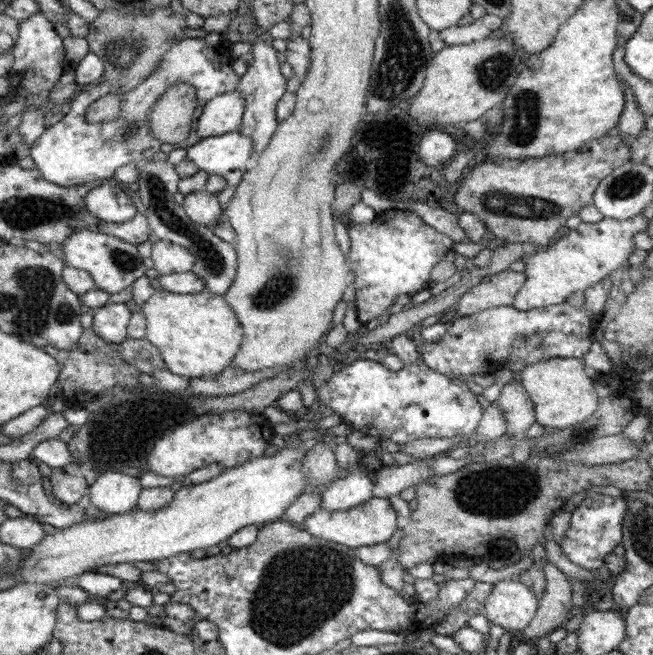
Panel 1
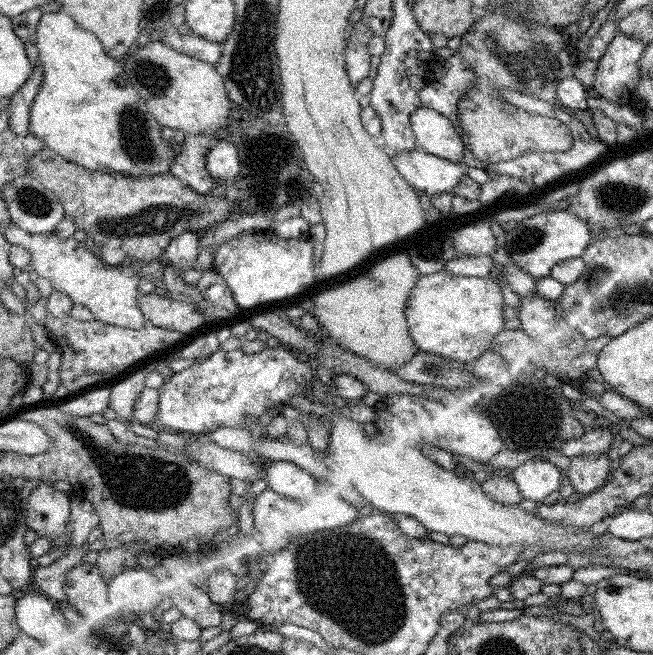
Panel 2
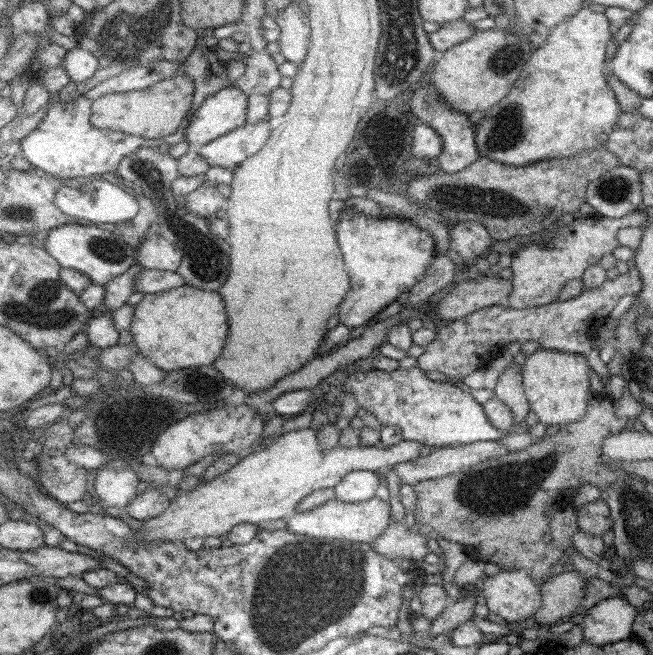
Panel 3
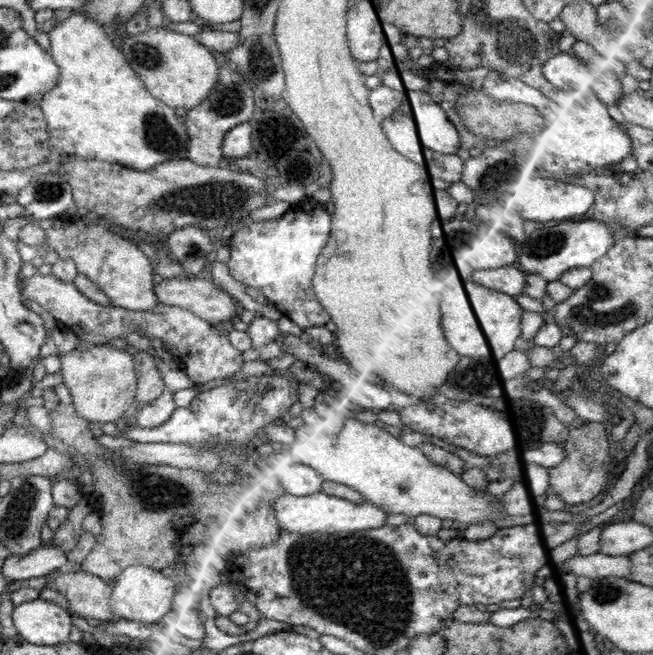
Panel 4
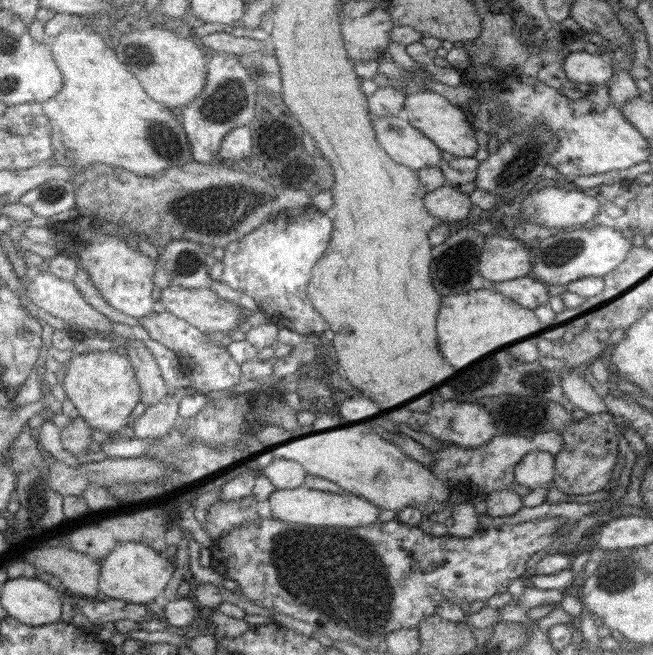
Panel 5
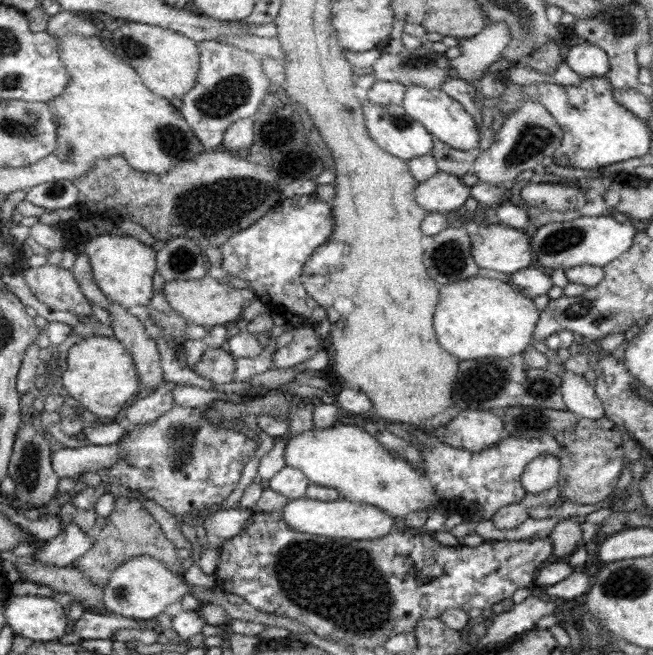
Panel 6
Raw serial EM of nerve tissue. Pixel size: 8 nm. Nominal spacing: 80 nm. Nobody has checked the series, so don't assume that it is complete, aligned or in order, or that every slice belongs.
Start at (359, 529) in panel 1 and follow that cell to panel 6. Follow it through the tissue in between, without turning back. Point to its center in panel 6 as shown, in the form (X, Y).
(344, 519)

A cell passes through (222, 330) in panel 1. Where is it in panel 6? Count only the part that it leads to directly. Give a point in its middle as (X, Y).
(477, 318)

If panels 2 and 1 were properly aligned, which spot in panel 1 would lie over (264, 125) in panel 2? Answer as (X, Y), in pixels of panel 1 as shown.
(390, 107)

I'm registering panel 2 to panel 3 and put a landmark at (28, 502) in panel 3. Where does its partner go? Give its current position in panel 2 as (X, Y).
(625, 493)

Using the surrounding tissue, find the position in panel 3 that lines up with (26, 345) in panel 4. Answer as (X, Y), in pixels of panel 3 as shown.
(629, 343)

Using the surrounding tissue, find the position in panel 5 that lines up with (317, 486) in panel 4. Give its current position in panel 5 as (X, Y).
(304, 481)

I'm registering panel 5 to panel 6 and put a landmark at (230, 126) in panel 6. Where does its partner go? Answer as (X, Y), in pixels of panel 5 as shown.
(232, 131)

